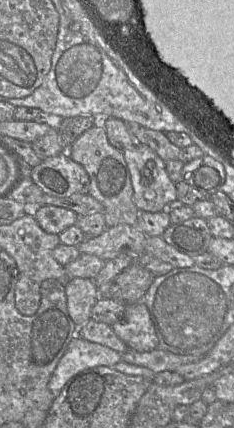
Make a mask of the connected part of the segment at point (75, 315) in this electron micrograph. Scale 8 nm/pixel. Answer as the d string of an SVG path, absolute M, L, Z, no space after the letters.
M71 278L65 284L67 309L77 327L91 319L91 311L99 299L99 291L93 279Z

